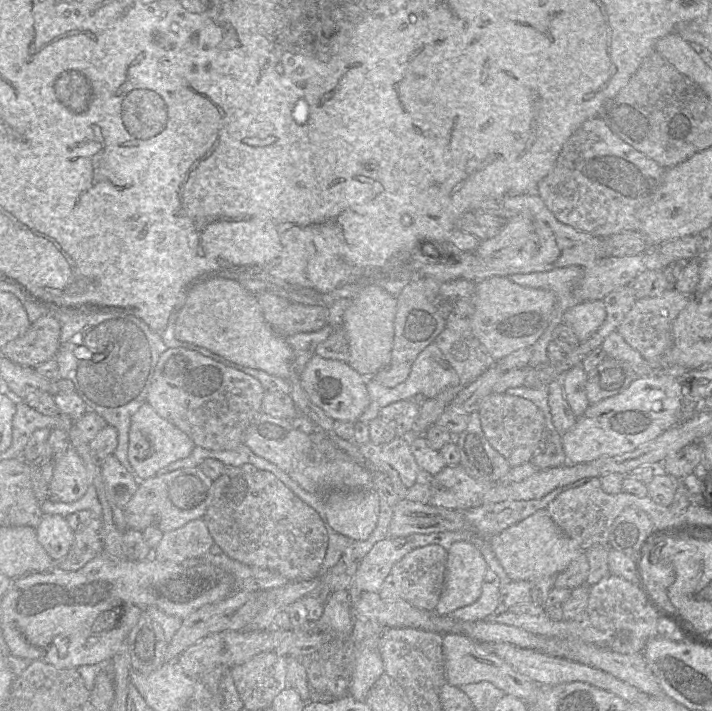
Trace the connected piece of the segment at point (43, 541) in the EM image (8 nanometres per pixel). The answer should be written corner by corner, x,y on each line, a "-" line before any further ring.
44,514
36,532
39,543
55,561
66,556
75,540
66,517
59,514

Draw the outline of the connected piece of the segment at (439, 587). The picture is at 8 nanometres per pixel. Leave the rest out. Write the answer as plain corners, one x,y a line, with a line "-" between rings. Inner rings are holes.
438,544
413,549
398,561
385,579
379,595
384,600
404,600
412,606
435,611
444,588
448,550

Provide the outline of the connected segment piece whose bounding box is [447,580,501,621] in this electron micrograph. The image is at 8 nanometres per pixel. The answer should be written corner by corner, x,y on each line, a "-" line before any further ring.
494,580
490,583
484,582
482,585
481,595
476,602
456,609
447,616
462,621
485,620
498,607
500,586
500,580

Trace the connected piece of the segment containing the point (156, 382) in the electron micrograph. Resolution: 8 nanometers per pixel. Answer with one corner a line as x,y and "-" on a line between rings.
175,347
159,357
147,402
161,417
186,433
196,446
221,451
244,443
245,430
262,412
264,393
261,383
254,377
196,350

